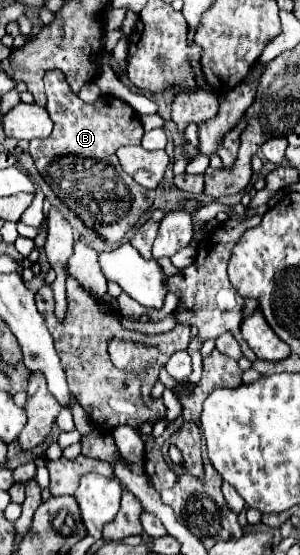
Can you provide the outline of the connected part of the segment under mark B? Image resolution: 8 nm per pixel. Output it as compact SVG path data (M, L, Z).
M48 71L44 83L48 99L46 111L54 121L54 131L46 139L30 141L28 153L56 197L106 243L118 243L154 201L154 191L136 185L136 181L120 169L116 157L120 145L140 145L144 135L140 115L116 97L100 97L94 103L84 103L72 93L60 71Z

